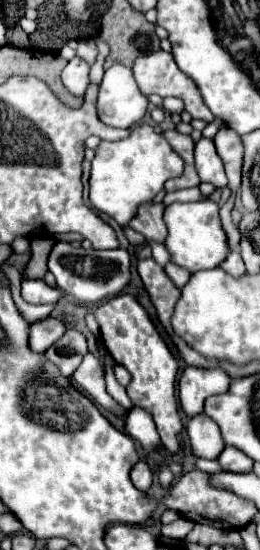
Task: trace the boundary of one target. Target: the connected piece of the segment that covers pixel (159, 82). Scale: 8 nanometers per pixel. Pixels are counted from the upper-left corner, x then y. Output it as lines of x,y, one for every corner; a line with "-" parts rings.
153,52
153,54
147,54
147,56
139,56
135,62
133,62
133,78
139,86
139,90
143,92
143,96
151,96
151,94
159,94
159,96
175,96
175,98
181,98
183,104
185,104
185,110
193,116
193,118
201,118
205,122
211,122
215,116
209,112
209,108
205,106
201,94
199,94
199,88
197,84
185,74
179,70
179,66
175,64
173,60
173,54
171,52

